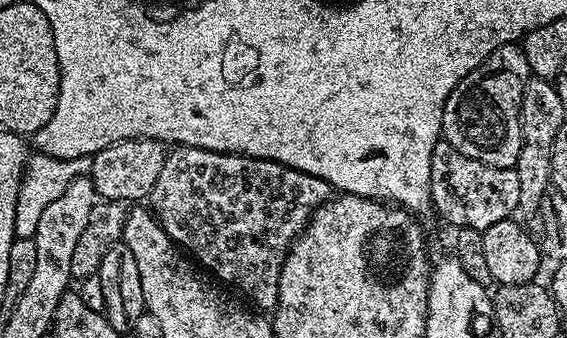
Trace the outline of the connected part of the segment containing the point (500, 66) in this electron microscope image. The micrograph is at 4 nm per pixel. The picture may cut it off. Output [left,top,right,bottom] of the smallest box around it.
[440,43,532,167]

